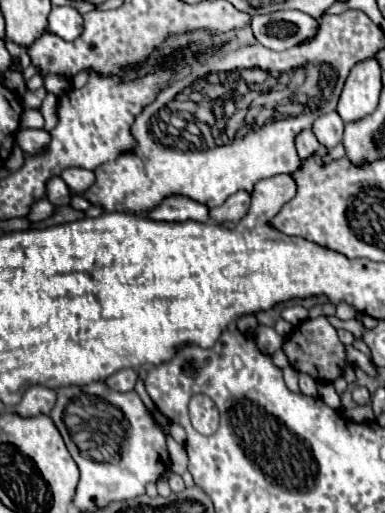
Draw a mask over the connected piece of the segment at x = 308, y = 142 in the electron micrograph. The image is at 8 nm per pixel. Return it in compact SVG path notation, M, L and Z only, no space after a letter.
M305 129L305 131L301 131L297 137L295 137L295 149L297 149L297 153L299 153L299 157L301 159L307 159L309 155L313 155L313 153L319 153L319 141L315 139L315 135L313 135L313 131L311 129Z

